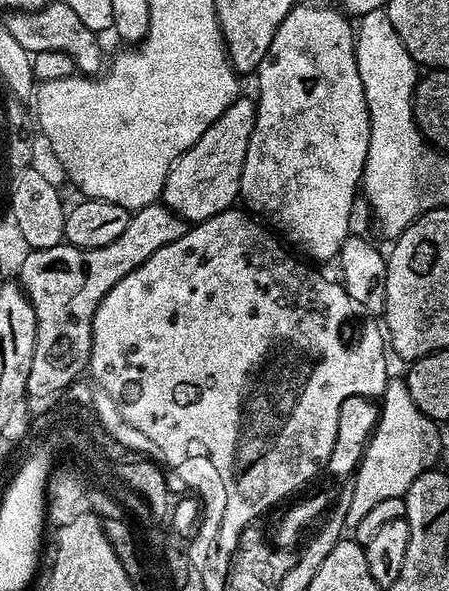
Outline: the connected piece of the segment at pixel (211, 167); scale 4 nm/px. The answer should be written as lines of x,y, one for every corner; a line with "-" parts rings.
251,96
237,97
222,115
170,167
166,175
162,204
189,223
205,221
222,211
233,208
240,196
242,163
246,163
246,147
254,135
256,103

